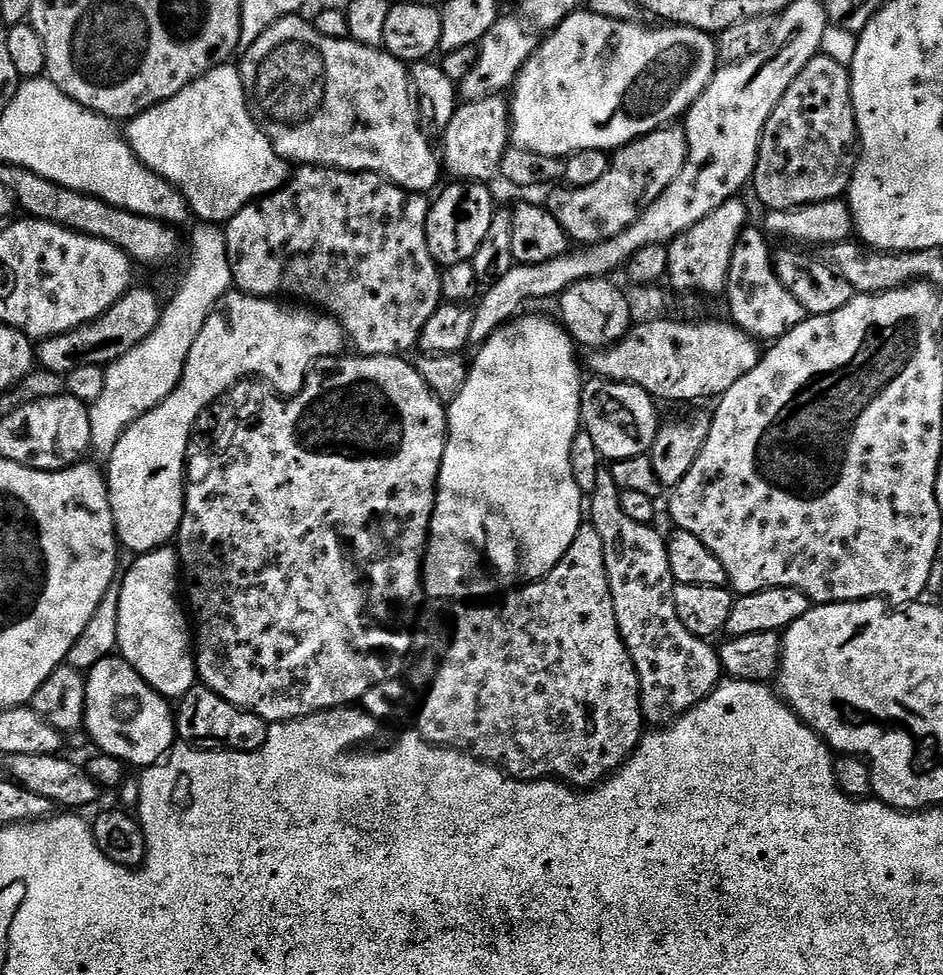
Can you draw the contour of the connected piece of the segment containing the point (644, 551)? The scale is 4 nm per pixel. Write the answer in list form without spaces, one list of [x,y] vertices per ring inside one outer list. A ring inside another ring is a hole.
[[[602,470],[598,474],[598,486],[594,486],[590,494],[590,522],[602,537],[606,554],[606,574],[610,594],[614,598],[618,630],[634,662],[634,670],[640,683],[640,709],[649,725],[667,726],[678,717],[685,716],[716,689],[722,679],[720,654],[715,647],[708,645],[711,643],[707,639],[690,634],[690,630],[682,626],[682,618],[678,618],[678,610],[674,610],[674,581],[665,537],[659,536],[655,527],[633,522],[622,510],[620,494],[620,488],[614,482],[611,471]]]

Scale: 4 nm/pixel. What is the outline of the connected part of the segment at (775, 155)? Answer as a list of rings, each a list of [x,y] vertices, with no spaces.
[[[818,55],[801,70],[794,82],[790,82],[786,94],[782,94],[778,106],[774,106],[770,118],[764,123],[750,188],[756,191],[765,209],[773,212],[839,200],[847,193],[857,159],[858,133],[856,111],[852,105],[852,73],[845,65],[834,62],[834,58]]]

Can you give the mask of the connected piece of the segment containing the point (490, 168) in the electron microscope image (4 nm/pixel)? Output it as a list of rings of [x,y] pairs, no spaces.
[[[503,95],[469,100],[457,107],[454,118],[444,126],[442,168],[456,182],[488,182],[500,171],[500,163],[510,146],[510,104]]]

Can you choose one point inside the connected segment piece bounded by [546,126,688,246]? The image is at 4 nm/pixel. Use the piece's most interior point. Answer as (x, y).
(637, 173)

